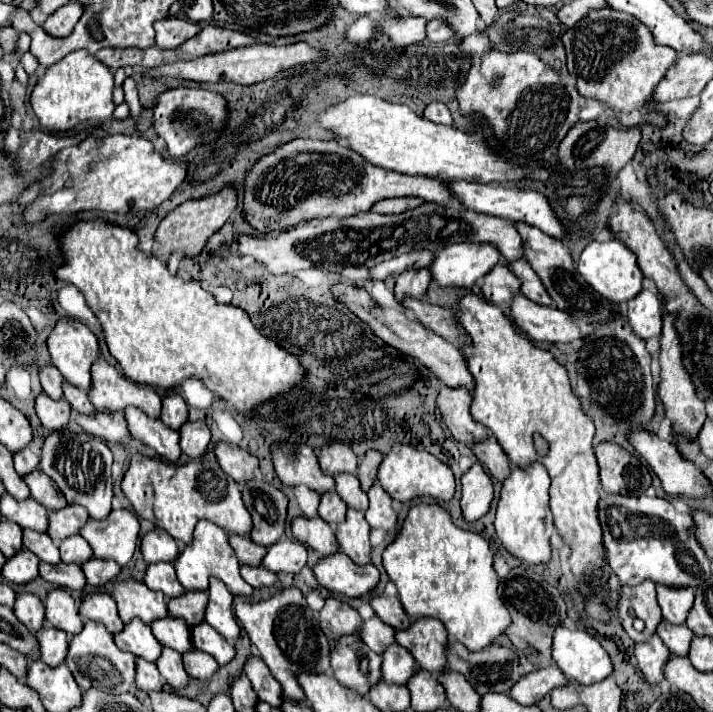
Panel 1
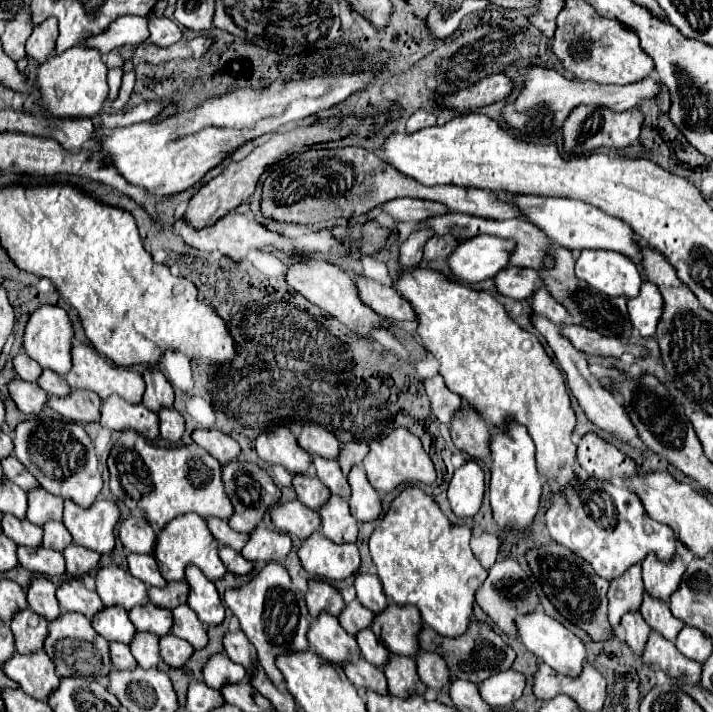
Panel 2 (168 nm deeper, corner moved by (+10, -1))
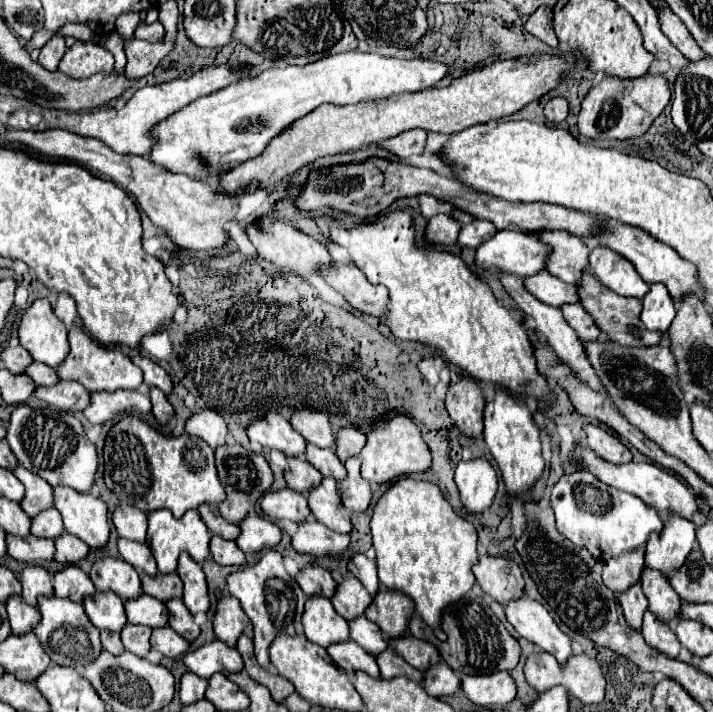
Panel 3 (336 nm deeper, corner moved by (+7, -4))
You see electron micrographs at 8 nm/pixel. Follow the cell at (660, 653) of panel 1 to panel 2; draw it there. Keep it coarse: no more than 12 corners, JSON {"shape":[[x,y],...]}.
{"shape":[[639,612],[621,618],[627,646],[641,654],[651,628]]}

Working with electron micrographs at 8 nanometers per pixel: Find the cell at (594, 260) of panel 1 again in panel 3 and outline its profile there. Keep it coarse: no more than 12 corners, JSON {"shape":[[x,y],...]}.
{"shape":[[608,247],[590,251],[590,273],[622,297],[642,299],[648,283]]}

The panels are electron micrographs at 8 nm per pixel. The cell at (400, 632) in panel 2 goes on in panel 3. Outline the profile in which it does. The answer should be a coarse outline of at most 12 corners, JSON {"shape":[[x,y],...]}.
{"shape":[[380,589],[374,597],[376,625],[390,639],[406,633],[412,599]]}

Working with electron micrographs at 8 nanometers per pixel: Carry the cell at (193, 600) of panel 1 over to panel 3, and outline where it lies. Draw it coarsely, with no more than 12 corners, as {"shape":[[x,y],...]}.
{"shape":[[178,573],[142,575],[146,595],[162,603],[182,597]]}

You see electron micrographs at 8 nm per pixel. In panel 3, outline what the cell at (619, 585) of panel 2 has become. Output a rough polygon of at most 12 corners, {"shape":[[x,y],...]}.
{"shape":[[644,551],[604,563],[602,579],[616,595],[640,581]]}

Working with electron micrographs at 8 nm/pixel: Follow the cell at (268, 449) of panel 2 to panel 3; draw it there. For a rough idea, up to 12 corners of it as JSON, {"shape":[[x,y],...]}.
{"shape":[[280,413],[248,427],[248,437],[286,457],[304,457],[306,441]]}

